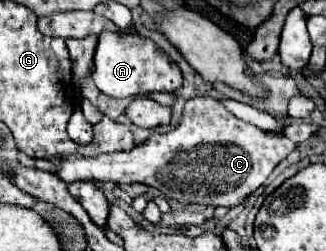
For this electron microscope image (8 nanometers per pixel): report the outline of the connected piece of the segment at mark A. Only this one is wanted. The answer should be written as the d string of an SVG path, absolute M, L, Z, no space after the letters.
M102 33L94 53L92 81L108 97L136 97L152 91L176 91L182 85L178 65L160 51L154 41L132 33Z

